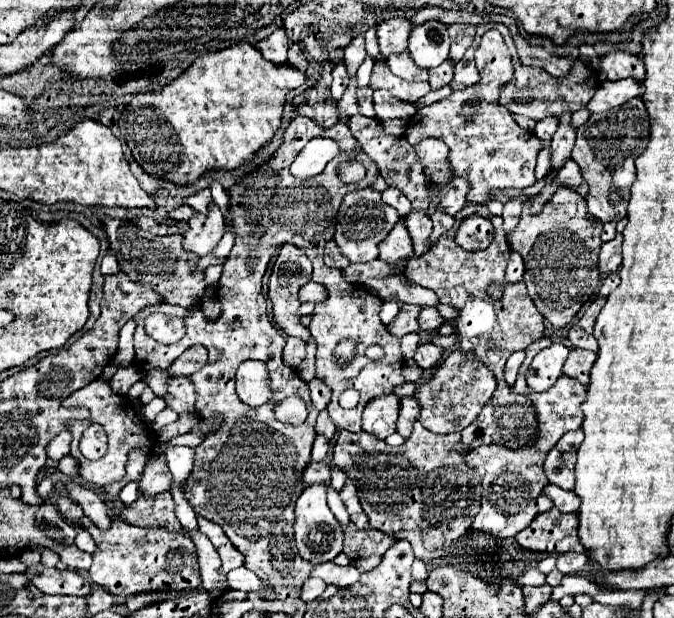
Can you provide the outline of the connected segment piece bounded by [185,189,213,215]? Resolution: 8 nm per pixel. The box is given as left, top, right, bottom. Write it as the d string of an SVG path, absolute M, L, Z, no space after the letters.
M205 189L205 191L201 191L201 193L185 199L185 203L187 203L189 207L193 207L195 211L199 211L199 213L203 213L203 215L209 211L211 201L213 201L213 199L211 199L211 191L209 191L209 189Z

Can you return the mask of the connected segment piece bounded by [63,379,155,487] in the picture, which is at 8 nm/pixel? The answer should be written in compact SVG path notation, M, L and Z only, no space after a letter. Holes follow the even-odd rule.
M97 379L97 381L91 381L89 385L85 385L83 389L79 389L77 393L71 393L65 401L63 401L63 407L87 407L91 411L91 419L89 421L69 421L67 423L67 429L71 431L71 455L79 461L79 473L81 477L87 481L87 483L93 483L97 487L103 487L111 481L119 481L125 477L125 463L129 459L129 453L137 447L137 449L145 449L147 455L151 455L153 451L153 445L155 445L155 431L145 425L143 421L137 419L137 411L131 407L133 403L127 399L127 397L121 397L121 395L115 395L109 387L109 383L105 379ZM91 423L99 423L105 433L107 433L107 439L109 439L109 449L107 449L107 455L97 459L97 461L87 461L81 451L79 451L79 439L81 439L81 433L91 425Z

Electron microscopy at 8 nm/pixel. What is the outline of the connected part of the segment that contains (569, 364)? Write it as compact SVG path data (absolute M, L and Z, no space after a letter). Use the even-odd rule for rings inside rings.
M571 349L569 357L565 359L563 373L581 381L583 385L589 385L589 371L597 359L597 353L593 351L583 351L583 349ZM583 359L583 361L579 361Z

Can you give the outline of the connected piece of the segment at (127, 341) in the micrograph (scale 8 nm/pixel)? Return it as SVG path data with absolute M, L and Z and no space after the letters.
M131 319L123 329L121 329L121 339L119 339L119 349L113 357L113 363L117 367L129 367L135 363L135 349L133 349L133 329L135 321Z

